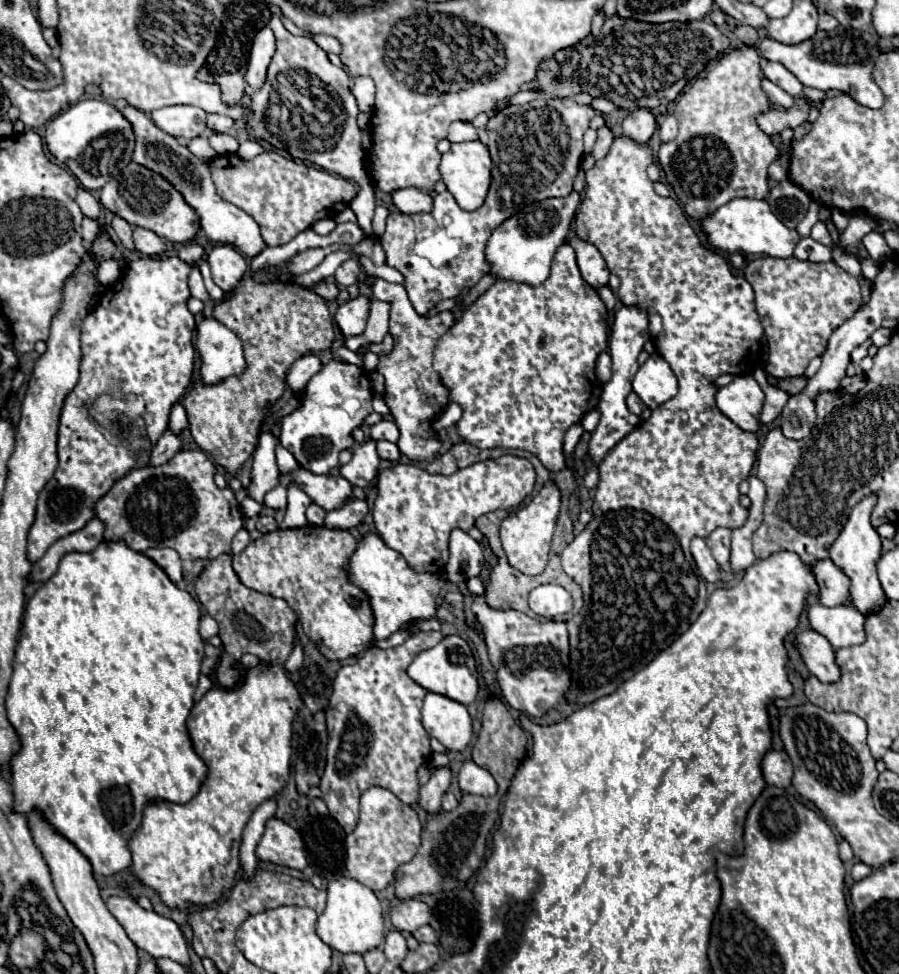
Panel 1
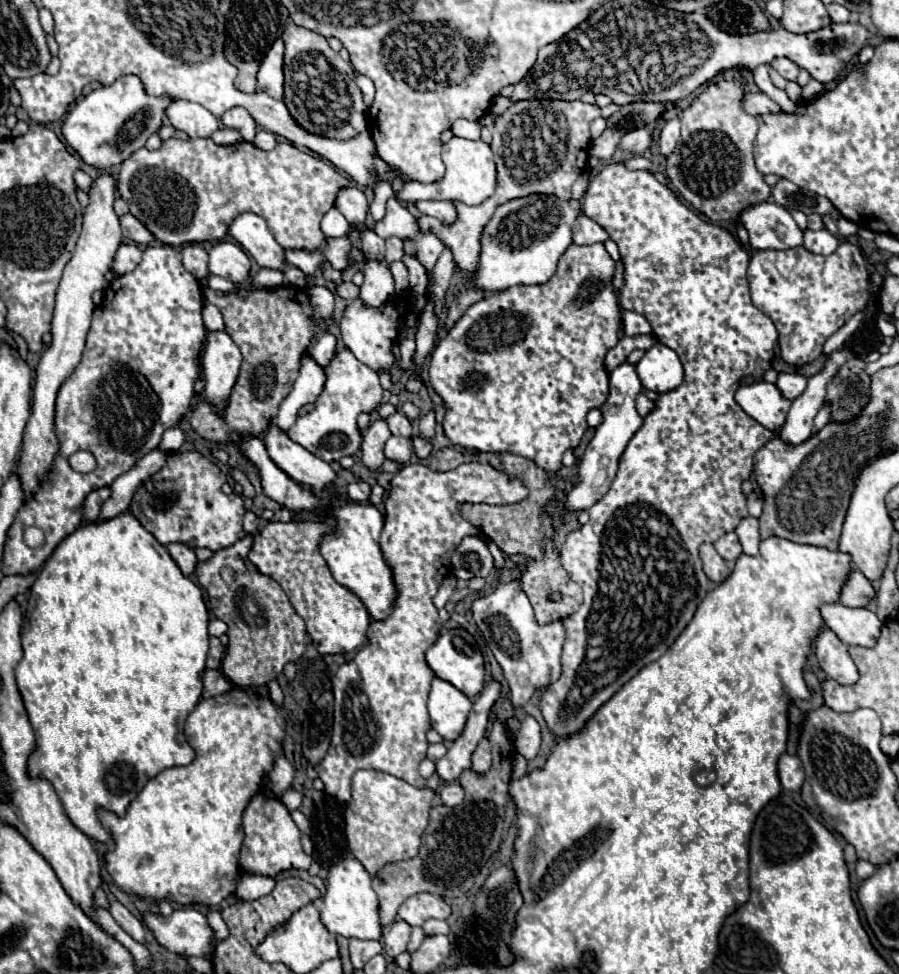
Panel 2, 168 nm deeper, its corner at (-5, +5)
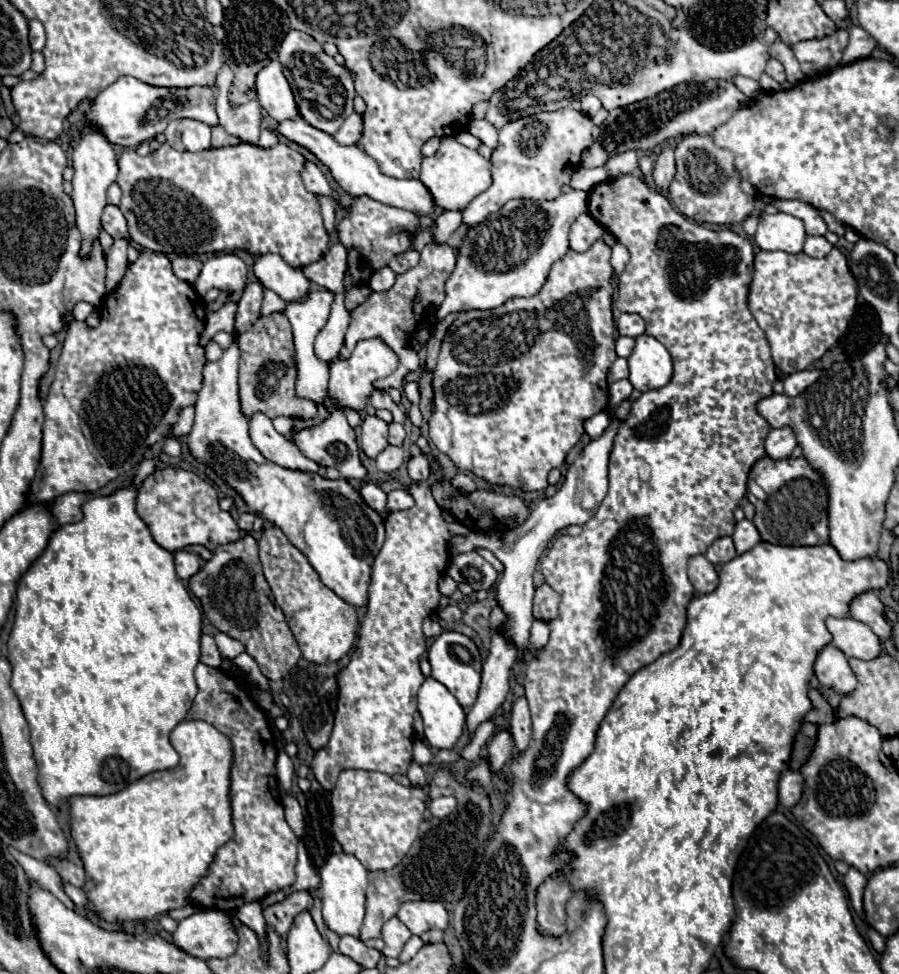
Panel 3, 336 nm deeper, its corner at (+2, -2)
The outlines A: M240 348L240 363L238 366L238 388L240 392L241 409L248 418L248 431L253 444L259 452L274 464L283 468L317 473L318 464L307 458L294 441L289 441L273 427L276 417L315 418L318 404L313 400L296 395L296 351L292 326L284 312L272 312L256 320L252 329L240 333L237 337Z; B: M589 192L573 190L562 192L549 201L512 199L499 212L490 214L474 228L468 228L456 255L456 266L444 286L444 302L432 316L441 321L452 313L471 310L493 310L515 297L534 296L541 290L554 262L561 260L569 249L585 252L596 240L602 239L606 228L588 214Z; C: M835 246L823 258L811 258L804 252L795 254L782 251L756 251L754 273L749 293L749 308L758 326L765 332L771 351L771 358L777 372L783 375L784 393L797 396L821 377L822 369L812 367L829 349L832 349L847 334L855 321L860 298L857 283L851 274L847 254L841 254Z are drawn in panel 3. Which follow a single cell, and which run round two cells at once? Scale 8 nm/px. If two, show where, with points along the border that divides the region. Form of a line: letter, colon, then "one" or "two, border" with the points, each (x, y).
A: two, border (248, 418), (257, 411), (261, 411), (271, 421)
B: two, border (587, 212), (581, 213), (569, 226), (567, 238), (570, 248)
C: two, border (811, 367), (797, 371), (783, 376)

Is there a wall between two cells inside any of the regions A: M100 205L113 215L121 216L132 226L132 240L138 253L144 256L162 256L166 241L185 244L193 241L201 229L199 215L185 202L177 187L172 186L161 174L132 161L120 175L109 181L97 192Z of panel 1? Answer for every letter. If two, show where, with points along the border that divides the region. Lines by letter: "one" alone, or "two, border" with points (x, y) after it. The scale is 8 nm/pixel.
A: two, border (132, 227), (138, 225), (150, 229), (165, 241)

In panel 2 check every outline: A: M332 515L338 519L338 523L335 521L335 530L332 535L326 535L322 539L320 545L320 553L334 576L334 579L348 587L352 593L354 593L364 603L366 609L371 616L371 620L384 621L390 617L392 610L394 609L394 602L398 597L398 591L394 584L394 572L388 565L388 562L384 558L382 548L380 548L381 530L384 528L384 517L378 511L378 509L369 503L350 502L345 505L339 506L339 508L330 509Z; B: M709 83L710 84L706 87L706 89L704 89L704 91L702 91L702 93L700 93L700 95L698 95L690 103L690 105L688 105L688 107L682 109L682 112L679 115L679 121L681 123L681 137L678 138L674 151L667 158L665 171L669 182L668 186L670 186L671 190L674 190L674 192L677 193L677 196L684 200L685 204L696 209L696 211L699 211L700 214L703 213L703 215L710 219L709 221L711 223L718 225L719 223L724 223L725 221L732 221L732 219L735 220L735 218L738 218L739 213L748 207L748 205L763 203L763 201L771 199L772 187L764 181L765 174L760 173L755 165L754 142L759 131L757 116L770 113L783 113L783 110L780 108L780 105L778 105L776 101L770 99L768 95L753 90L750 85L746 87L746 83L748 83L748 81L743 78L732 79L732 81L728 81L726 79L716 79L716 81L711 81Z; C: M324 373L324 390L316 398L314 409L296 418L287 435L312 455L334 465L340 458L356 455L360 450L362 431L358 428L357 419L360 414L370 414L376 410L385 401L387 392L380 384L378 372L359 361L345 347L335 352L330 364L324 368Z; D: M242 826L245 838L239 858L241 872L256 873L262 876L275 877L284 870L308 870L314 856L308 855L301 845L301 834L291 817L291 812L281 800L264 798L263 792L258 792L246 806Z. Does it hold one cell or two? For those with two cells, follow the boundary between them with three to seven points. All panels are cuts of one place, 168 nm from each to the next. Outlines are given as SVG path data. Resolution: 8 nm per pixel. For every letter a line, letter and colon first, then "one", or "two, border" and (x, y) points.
A: one
B: two, border (752, 90), (741, 99), (741, 102), (742, 107), (746, 111), (756, 116)
C: one
D: one

